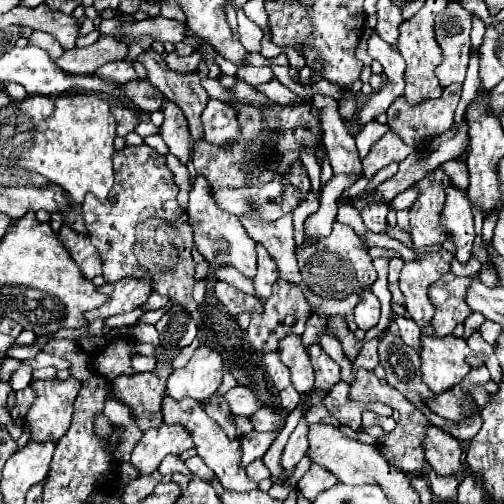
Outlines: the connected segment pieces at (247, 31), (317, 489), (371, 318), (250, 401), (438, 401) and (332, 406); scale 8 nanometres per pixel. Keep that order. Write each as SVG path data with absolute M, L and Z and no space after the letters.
M236 8L238 33L240 34L240 42L248 53L259 53L261 50L261 40L263 31L252 21L249 21L243 9Z
M310 466L310 470L298 480L296 488L300 494L304 494L312 502L312 498L316 498L320 492L332 488L336 482L338 482L338 478L332 472L324 470L322 466Z
M364 288L360 294L360 302L354 308L354 322L360 330L368 330L378 324L380 318L380 300L370 288Z
M240 384L228 390L226 398L228 398L232 412L242 418L250 418L254 412L258 412L264 406L264 402L248 386L240 386Z
M452 386L450 390L438 394L436 398L424 400L424 404L426 404L432 412L436 412L438 416L456 422L456 414L460 414L460 398L462 398L460 386Z
M340 380L332 391L324 398L323 403L329 412L334 412L339 406L346 403L350 391L350 386Z

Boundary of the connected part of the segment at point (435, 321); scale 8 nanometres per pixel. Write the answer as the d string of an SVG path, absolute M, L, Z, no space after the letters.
M448 272L428 288L430 302L436 308L436 314L430 322L430 326L436 330L436 336L452 334L452 330L472 314L464 302L464 290L468 288L468 282L470 278L458 278Z

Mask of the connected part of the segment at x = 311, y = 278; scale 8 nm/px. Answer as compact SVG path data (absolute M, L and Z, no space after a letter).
M334 222L332 234L328 238L320 238L316 242L304 240L304 244L296 250L296 260L304 284L324 298L340 300L350 294L358 294L364 286L372 286L376 280L372 258L368 256L354 230L342 222Z

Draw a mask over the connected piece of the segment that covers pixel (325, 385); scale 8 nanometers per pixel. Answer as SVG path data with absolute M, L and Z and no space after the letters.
M318 344L308 346L306 352L308 352L314 372L316 372L316 388L330 390L340 380L340 366Z

